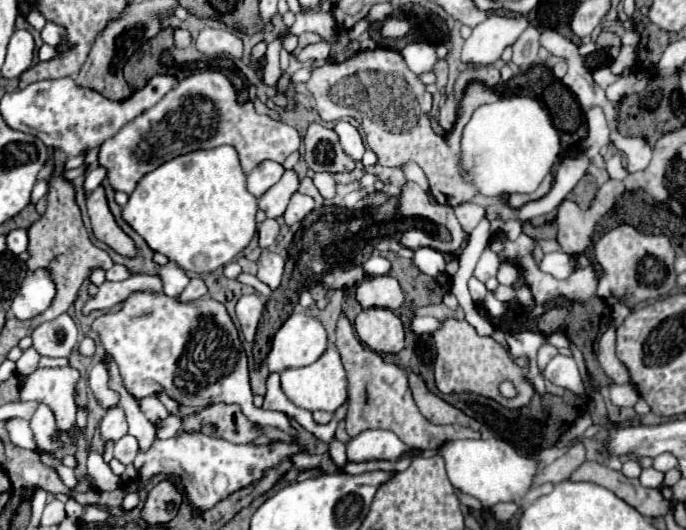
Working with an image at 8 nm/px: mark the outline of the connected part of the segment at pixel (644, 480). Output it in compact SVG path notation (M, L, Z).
M649 467L649 469L643 469L639 481L645 487L659 487L659 483L663 481L663 473L657 471L657 469L653 469L653 467Z

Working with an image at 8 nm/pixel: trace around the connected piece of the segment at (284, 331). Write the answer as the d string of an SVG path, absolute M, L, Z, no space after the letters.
M295 309L273 335L265 365L277 373L289 367L305 367L317 361L327 345L325 327L305 311Z

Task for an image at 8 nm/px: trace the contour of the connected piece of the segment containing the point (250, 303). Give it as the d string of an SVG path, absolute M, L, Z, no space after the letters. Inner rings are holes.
M243 295L237 301L235 313L237 313L237 319L241 323L241 331L243 331L243 335L245 335L247 341L253 341L253 337L255 337L257 323L261 319L263 307L265 307L265 303L261 301L259 295Z

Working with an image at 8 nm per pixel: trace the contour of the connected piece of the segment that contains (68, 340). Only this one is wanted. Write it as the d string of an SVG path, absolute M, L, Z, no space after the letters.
M63 313L33 331L33 347L45 357L71 357L77 349L77 325Z

